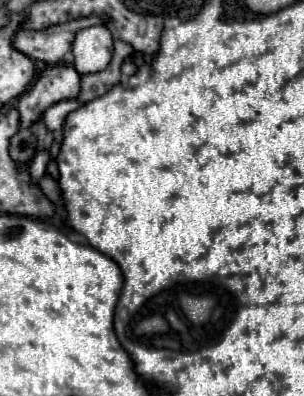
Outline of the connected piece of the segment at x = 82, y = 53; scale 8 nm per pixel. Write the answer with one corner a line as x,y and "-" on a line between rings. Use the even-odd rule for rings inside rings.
88,26
76,32
72,44
78,74
100,72
112,58
112,34
106,26

